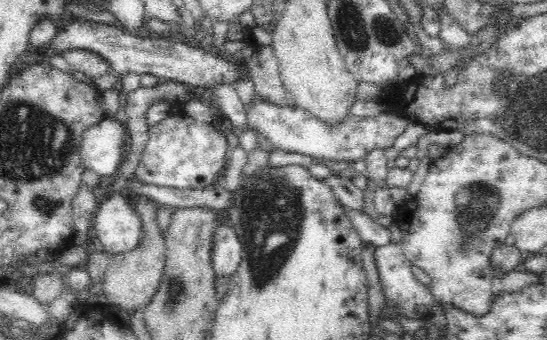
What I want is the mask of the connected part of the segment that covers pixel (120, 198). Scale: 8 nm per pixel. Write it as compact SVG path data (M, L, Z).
M118 185L114 186L110 196L100 203L93 221L92 229L96 230L96 237L107 253L112 255L122 253L122 251L132 250L139 244L142 232L141 220L131 209L128 198Z

